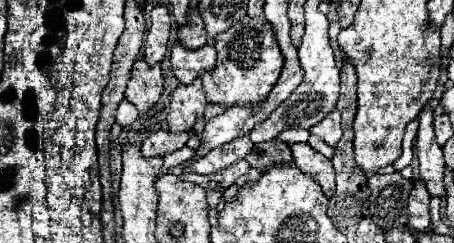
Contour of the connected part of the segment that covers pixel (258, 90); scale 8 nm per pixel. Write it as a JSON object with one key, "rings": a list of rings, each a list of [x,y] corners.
{"rings":[[[245,17],[243,21],[235,23],[231,31],[219,35],[219,39],[215,39],[213,45],[219,53],[217,67],[215,71],[201,77],[207,101],[223,107],[247,105],[253,111],[257,111],[257,107],[267,99],[269,91],[277,83],[283,67],[283,55],[279,51],[271,23],[267,19]]]}

